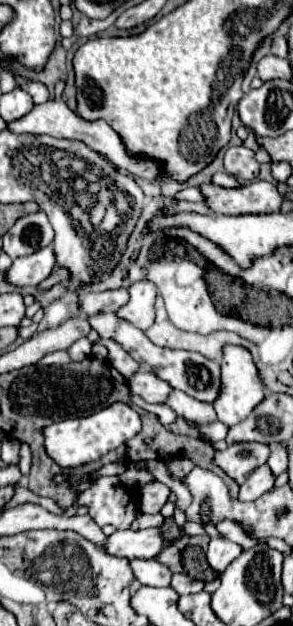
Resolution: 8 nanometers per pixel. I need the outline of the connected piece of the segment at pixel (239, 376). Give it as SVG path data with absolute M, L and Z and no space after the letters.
M225 344L223 360L221 360L221 392L219 392L217 400L213 402L217 418L227 426L233 426L233 424L245 420L249 416L249 412L265 398L265 390L267 388L265 388L263 380L259 378L251 352L243 346Z

